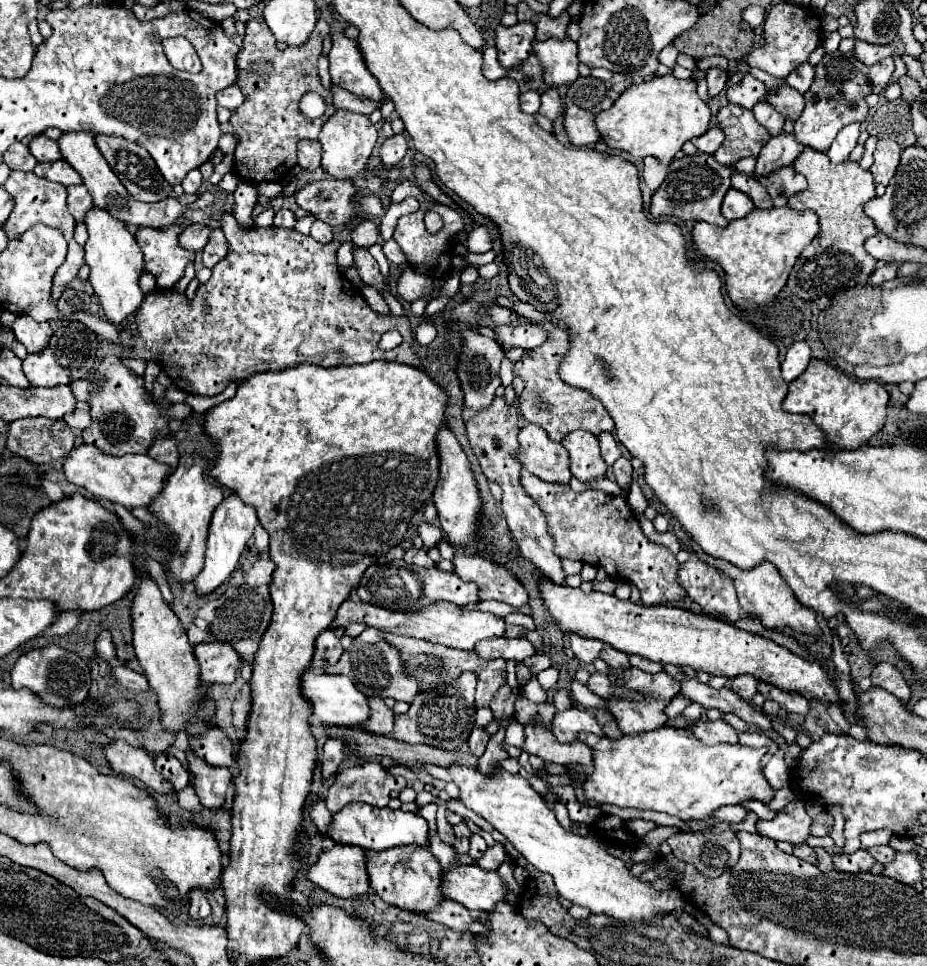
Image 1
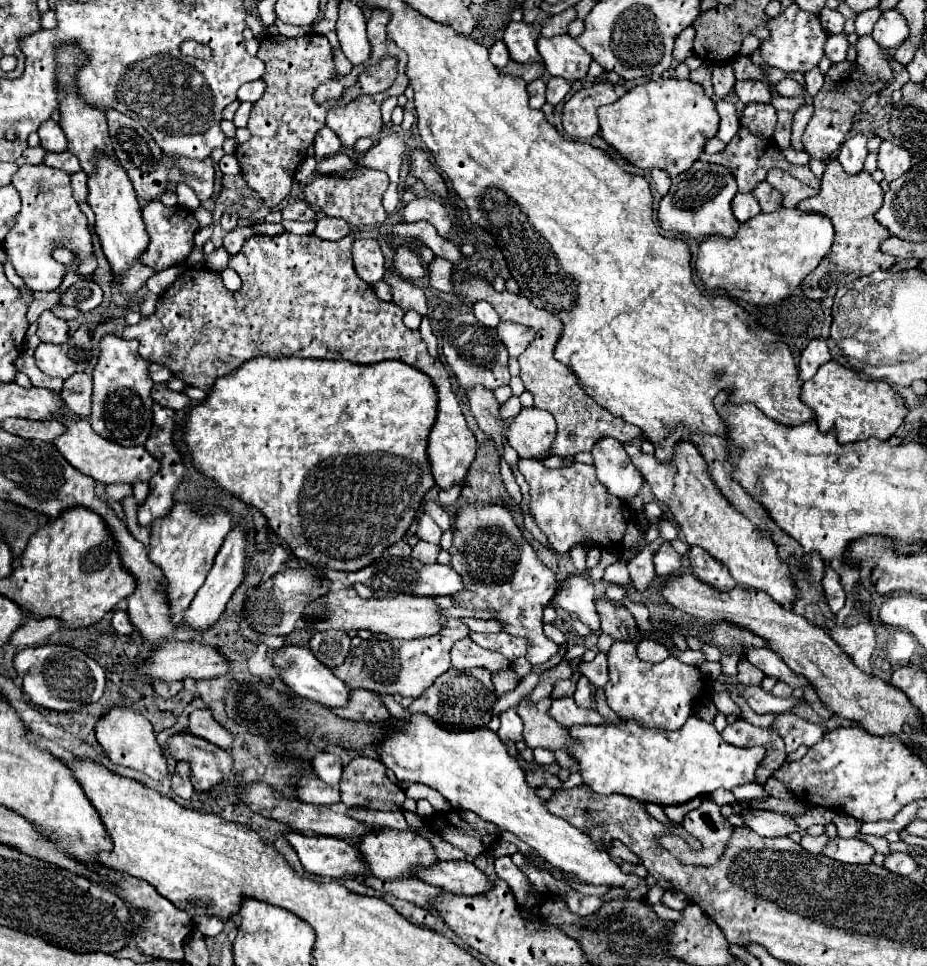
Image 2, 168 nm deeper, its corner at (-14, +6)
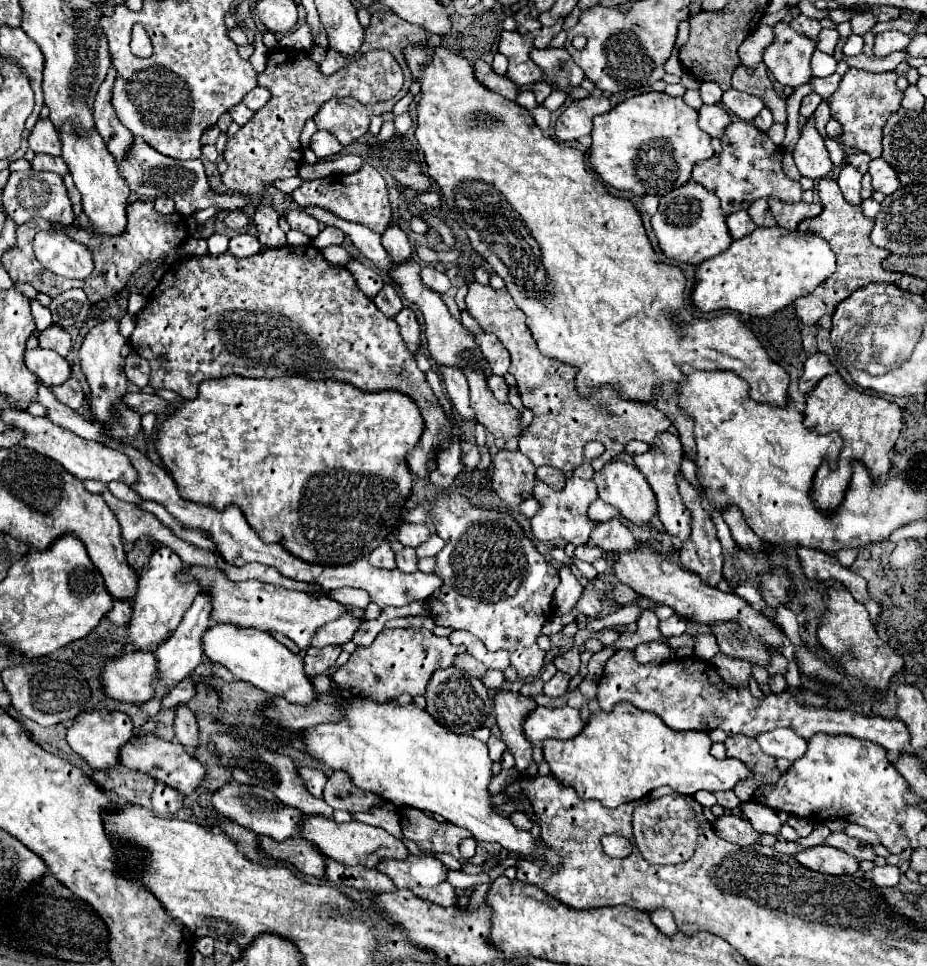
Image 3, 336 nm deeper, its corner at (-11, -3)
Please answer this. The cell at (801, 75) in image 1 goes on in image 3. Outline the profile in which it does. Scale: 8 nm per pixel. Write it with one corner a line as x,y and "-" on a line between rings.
810,93
810,95
806,95
804,99
802,99
802,107
800,107
800,115
804,115
806,119
816,111
816,107
820,105
820,101
822,101
822,97
820,95
816,95
816,93

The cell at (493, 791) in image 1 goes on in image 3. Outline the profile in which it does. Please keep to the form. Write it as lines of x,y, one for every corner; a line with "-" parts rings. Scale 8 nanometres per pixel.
342,695
340,699
332,699
330,703
344,711
342,717
336,723
316,725
300,733
306,753
312,759
316,759
332,771
348,773
356,787
380,795
384,801
396,807
406,805
420,811
438,813
448,823
468,829
476,841
496,841
504,849
522,855
528,855
536,847
542,847
546,853
546,867
560,867
560,855
556,855
556,851
546,847
542,839
534,841
530,831
518,831
508,817
498,815
490,805
492,795
486,791
486,787
492,779
492,759
488,757
488,747
482,741
474,739
472,735
458,735
444,729
432,719
432,715
428,715
428,711
420,709
414,703
400,707
396,705
396,701
376,703
376,699
364,699
364,695

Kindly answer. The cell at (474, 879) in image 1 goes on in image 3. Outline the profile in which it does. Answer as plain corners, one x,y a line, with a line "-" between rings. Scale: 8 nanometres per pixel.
408,855
408,859
384,859
376,867
392,879
398,889
410,889
416,897
442,907
456,903
456,891
448,883
448,869
432,855

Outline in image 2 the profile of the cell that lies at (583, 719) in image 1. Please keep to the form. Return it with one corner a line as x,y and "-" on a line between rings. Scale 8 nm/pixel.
573,698
553,700
549,716
557,720
563,728
571,728
575,724
603,724
605,722
605,718
597,710
579,708

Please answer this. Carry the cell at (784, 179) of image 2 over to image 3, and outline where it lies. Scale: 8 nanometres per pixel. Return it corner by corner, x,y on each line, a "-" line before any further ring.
770,199
768,203
770,203
770,211
772,211
776,223
788,231
794,231
800,221
812,219
814,215
820,215
820,211
822,211
820,203
802,203
800,201
794,205
788,205
778,199

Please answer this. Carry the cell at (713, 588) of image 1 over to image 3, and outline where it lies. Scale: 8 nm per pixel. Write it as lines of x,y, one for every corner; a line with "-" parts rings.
682,473
678,475
676,481
678,481
678,493
682,495
684,505
688,505
688,511
690,511
690,515
692,515
692,539
688,539
688,543
682,543
680,561
682,561
682,565
684,565
688,571
696,573
704,583
716,587
723,577
724,566
724,556
722,554
720,541
718,541
716,527
714,527
714,523
712,523
710,513
702,509
702,505
700,505
700,495
698,495
698,491
694,489
694,485
688,483
688,481
682,477

